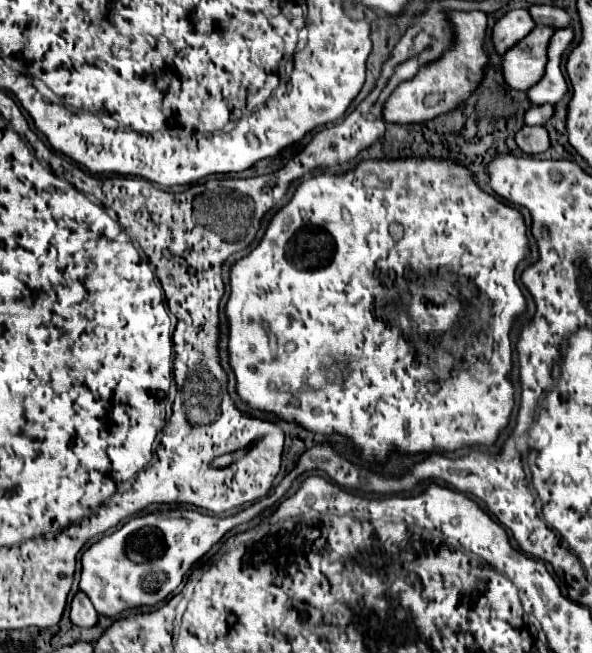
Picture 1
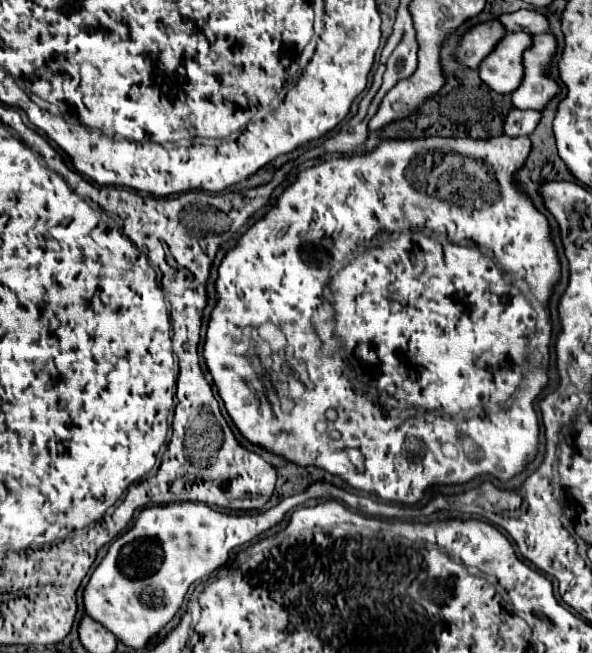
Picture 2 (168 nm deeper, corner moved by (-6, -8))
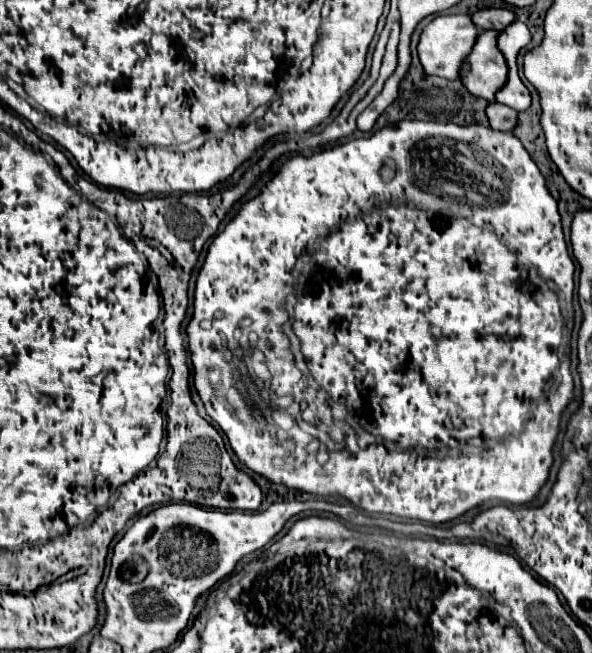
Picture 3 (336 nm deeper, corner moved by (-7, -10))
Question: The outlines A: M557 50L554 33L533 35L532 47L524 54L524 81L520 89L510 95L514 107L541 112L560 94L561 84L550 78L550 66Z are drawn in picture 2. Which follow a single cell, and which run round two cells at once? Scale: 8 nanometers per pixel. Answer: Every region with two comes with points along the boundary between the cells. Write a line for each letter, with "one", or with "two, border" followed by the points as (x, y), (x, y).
A: one

